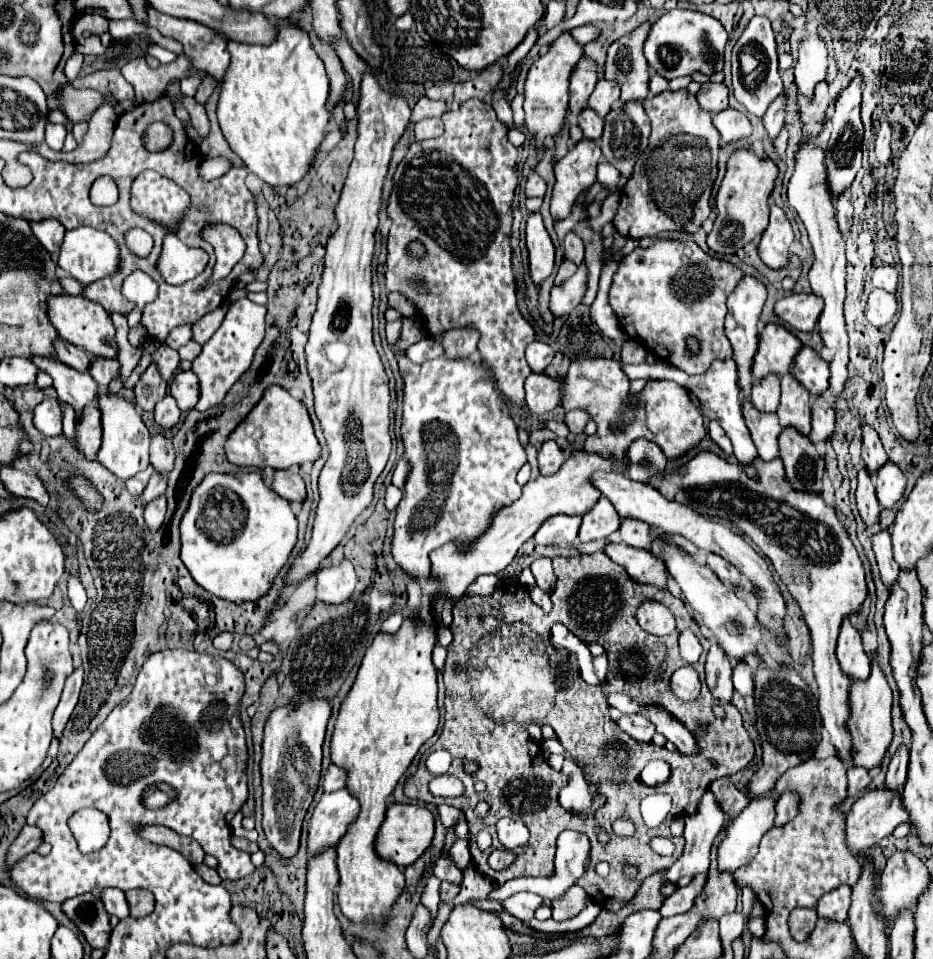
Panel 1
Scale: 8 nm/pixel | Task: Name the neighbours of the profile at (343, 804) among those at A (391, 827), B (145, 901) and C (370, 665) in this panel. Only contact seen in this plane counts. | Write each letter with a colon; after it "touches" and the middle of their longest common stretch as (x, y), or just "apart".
A: apart
B: apart
C: touches (354, 817)

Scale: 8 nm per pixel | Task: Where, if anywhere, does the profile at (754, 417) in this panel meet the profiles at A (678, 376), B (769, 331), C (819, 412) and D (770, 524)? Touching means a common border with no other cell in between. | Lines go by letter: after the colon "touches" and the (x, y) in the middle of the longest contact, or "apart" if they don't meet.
A: touches (747, 429)
B: apart
C: apart
D: touches (768, 460)

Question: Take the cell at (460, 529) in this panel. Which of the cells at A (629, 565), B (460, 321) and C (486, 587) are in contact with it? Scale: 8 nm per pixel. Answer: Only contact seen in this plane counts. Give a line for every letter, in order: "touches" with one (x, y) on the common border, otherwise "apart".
A: apart
B: touches (499, 391)
C: apart

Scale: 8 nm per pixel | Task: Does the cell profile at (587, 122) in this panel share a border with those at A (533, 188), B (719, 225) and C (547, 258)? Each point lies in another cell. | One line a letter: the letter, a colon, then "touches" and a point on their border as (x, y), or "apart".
A: apart
B: apart
C: apart

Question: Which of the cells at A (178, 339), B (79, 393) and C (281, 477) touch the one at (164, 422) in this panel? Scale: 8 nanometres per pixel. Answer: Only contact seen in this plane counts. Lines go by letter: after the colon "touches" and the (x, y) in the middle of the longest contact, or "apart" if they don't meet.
A: apart
B: apart
C: apart

